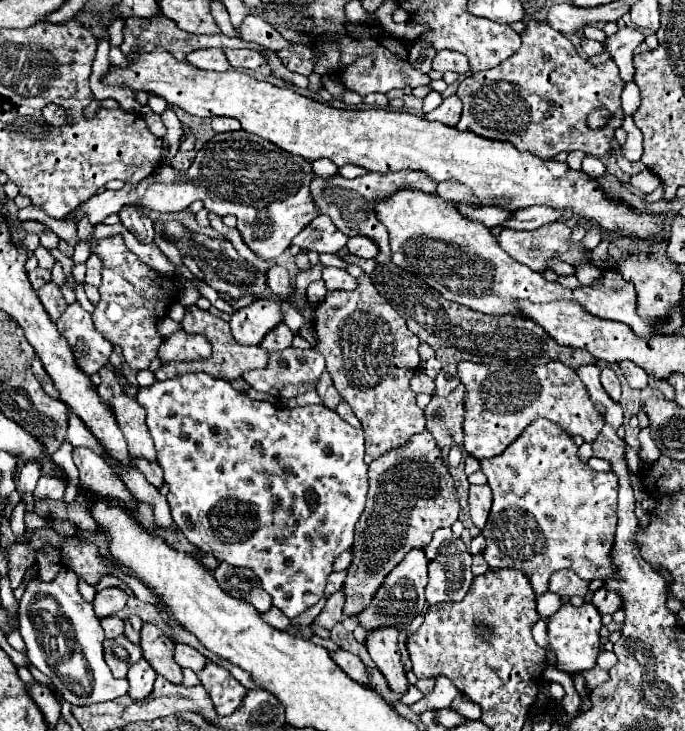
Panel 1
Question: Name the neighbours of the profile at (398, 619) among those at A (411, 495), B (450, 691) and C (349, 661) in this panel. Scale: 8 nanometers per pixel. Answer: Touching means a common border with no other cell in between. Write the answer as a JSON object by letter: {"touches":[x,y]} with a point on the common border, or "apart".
{"A":{"touches":[385,578]},"B":"apart","C":"apart"}

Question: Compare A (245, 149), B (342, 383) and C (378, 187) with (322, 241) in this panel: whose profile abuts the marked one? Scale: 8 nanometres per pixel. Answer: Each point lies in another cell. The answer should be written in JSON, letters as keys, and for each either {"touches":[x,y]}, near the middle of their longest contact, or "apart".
{"A":{"touches":[303,228]},"B":"apart","C":{"touches":[335,224]}}

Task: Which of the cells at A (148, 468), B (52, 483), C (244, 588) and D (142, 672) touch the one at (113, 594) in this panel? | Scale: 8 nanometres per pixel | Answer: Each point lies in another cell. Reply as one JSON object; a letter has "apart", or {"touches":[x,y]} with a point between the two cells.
{"A":"apart","B":"apart","C":"apart","D":"apart"}

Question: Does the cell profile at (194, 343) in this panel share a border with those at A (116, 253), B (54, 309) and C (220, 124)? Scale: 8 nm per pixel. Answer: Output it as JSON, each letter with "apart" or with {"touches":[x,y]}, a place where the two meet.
{"A":{"touches":[158,346]},"B":"apart","C":"apart"}

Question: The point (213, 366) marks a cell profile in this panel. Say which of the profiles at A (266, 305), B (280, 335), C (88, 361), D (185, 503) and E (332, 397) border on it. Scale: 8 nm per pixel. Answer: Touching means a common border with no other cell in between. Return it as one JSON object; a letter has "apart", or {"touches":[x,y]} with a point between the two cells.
{"A":{"touches":[236,340]},"B":{"touches":[262,349]},"C":"apart","D":{"touches":[192,372]},"E":"apart"}

